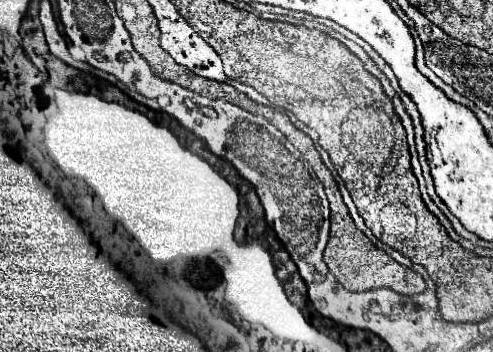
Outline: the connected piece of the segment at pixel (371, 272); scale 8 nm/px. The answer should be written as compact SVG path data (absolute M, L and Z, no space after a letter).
M190 72L190 74L182 74L182 80L174 80L174 84L180 84L182 88L190 88L192 92L196 92L196 94L200 94L200 96L212 96L212 90L214 90L214 98L232 102L232 104L236 104L236 106L248 110L248 112L254 112L254 114L258 114L258 116L264 116L266 120L270 120L270 122L288 138L288 142L292 142L292 144L302 152L304 160L312 166L312 170L316 172L318 180L324 184L324 190L326 190L326 196L328 196L328 202L330 202L330 208L332 208L332 216L330 216L330 222L332 222L332 226L330 226L330 240L328 240L328 246L326 246L326 250L324 250L324 262L326 262L328 270L336 276L336 280L338 280L346 290L366 292L366 290L376 290L376 288L392 288L394 292L404 294L404 296L414 296L414 294L420 294L420 292L426 290L426 282L424 282L424 278L422 278L416 270L400 266L400 264L398 264L396 260L392 260L386 252L378 250L378 248L366 238L366 234L364 234L362 230L356 228L356 224L352 222L352 218L350 218L350 214L348 214L346 204L342 202L342 196L340 196L340 190L338 190L338 184L336 184L334 176L332 176L330 170L322 164L320 154L316 152L312 140L310 140L304 132L300 132L300 130L290 122L290 118L286 116L286 112L280 112L280 110L276 110L276 108L272 108L272 106L260 106L260 104L252 102L246 94L238 92L236 88L232 88L230 84L210 82L210 80L200 78L200 76L192 74L192 72Z

